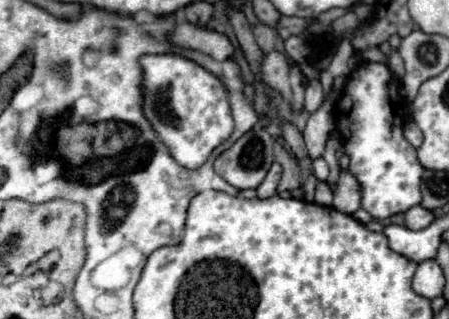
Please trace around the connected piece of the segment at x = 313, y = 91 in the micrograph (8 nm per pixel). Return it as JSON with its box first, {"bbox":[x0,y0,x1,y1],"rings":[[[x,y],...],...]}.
{"bbox":[305,78,323,112],"rings":[[[309,78],[307,88],[305,88],[305,110],[315,112],[321,106],[323,100],[323,88],[317,78]]]}

